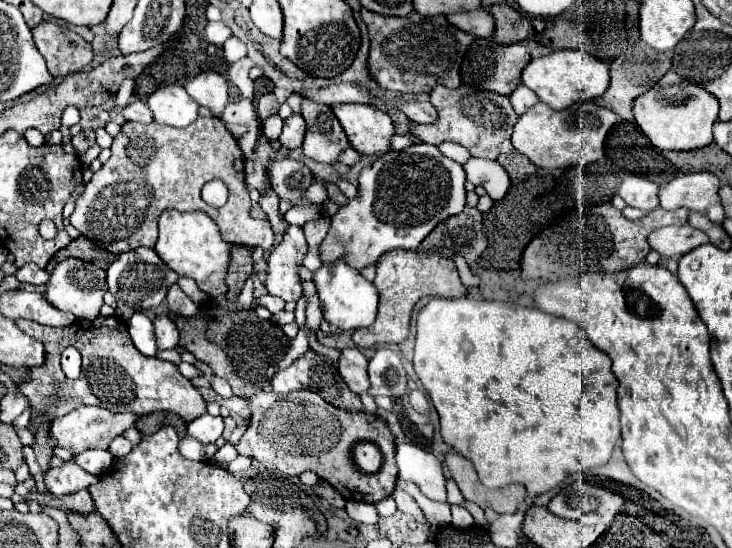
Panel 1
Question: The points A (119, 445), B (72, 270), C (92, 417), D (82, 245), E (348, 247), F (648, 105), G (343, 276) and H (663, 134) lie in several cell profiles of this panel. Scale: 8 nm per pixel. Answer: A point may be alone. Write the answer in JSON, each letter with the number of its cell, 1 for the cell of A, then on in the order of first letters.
{"A":1,"B":2,"C":3,"D":4,"E":5,"F":6,"G":7,"H":6}

